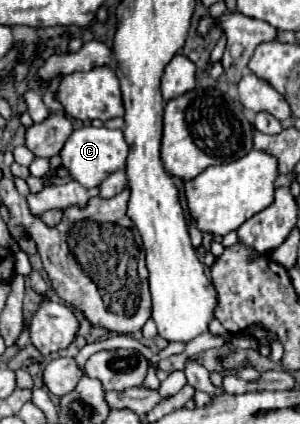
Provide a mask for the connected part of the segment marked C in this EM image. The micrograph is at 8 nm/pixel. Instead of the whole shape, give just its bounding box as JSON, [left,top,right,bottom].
[60,125,128,187]

